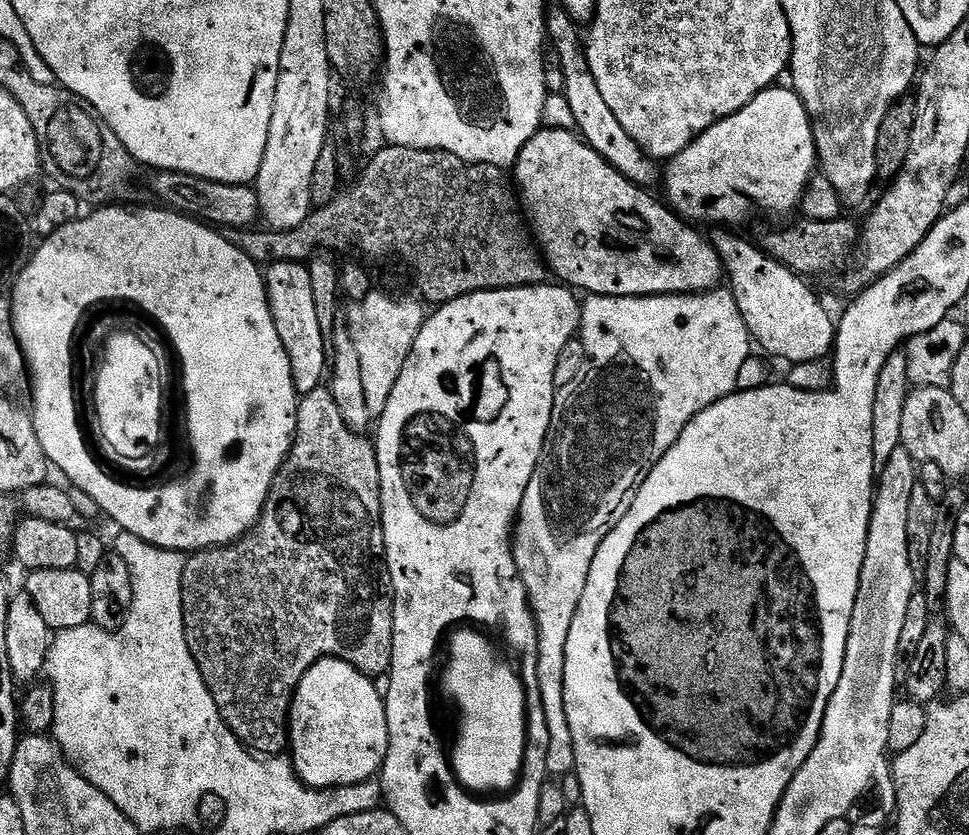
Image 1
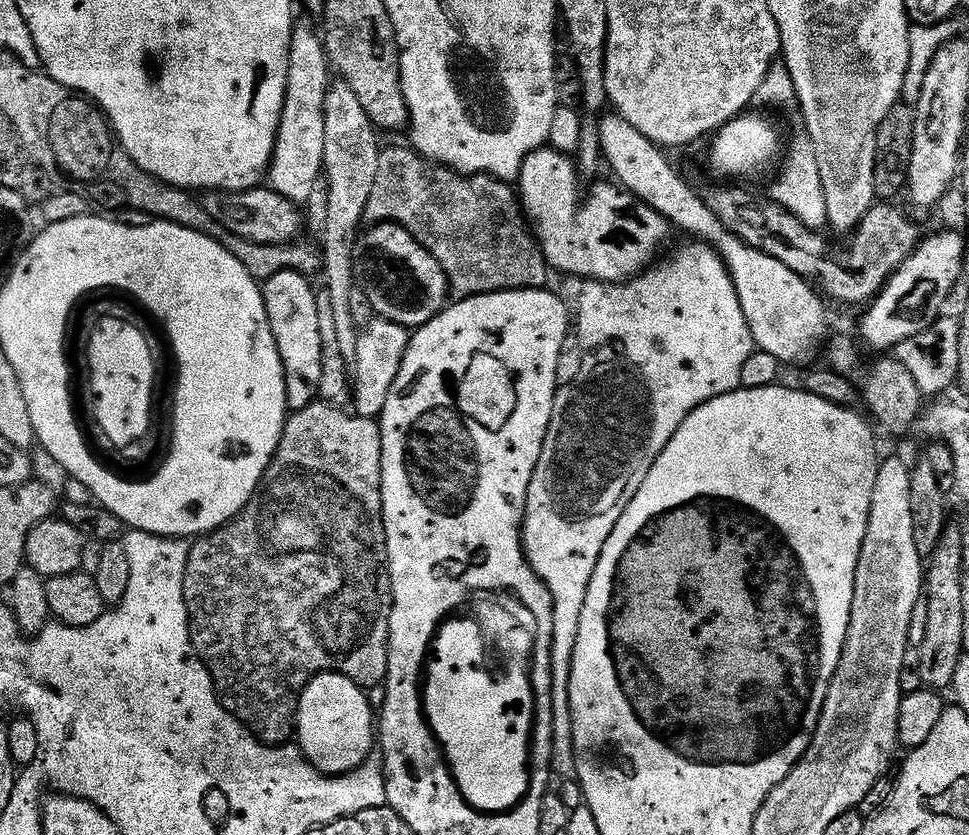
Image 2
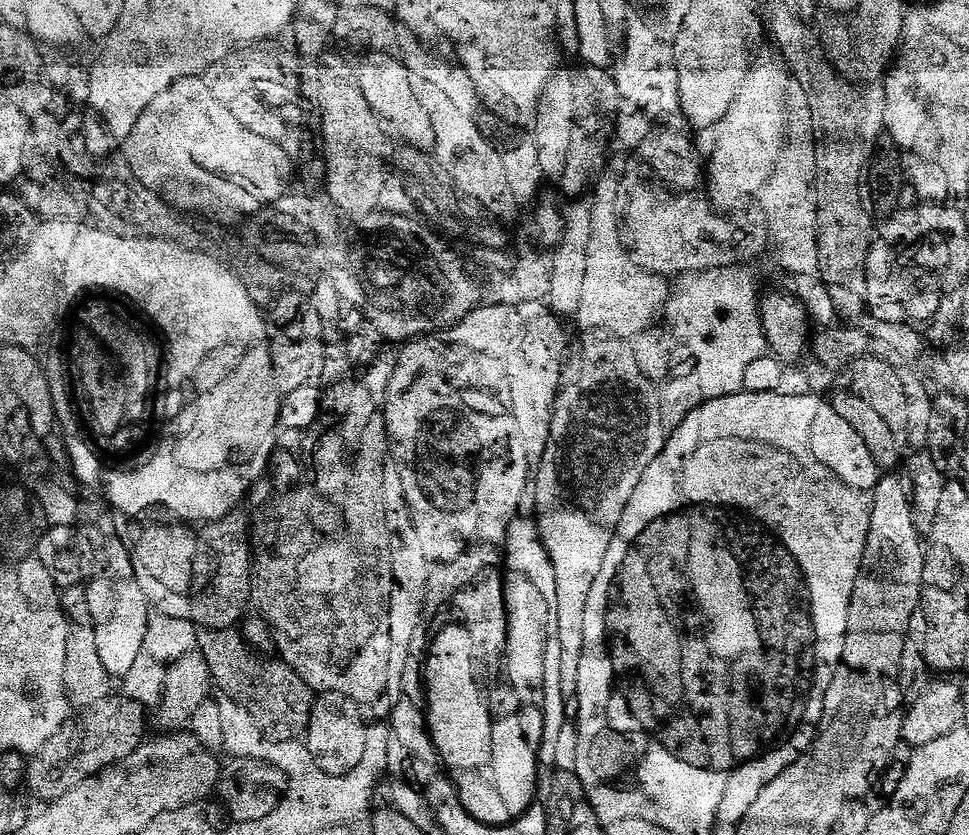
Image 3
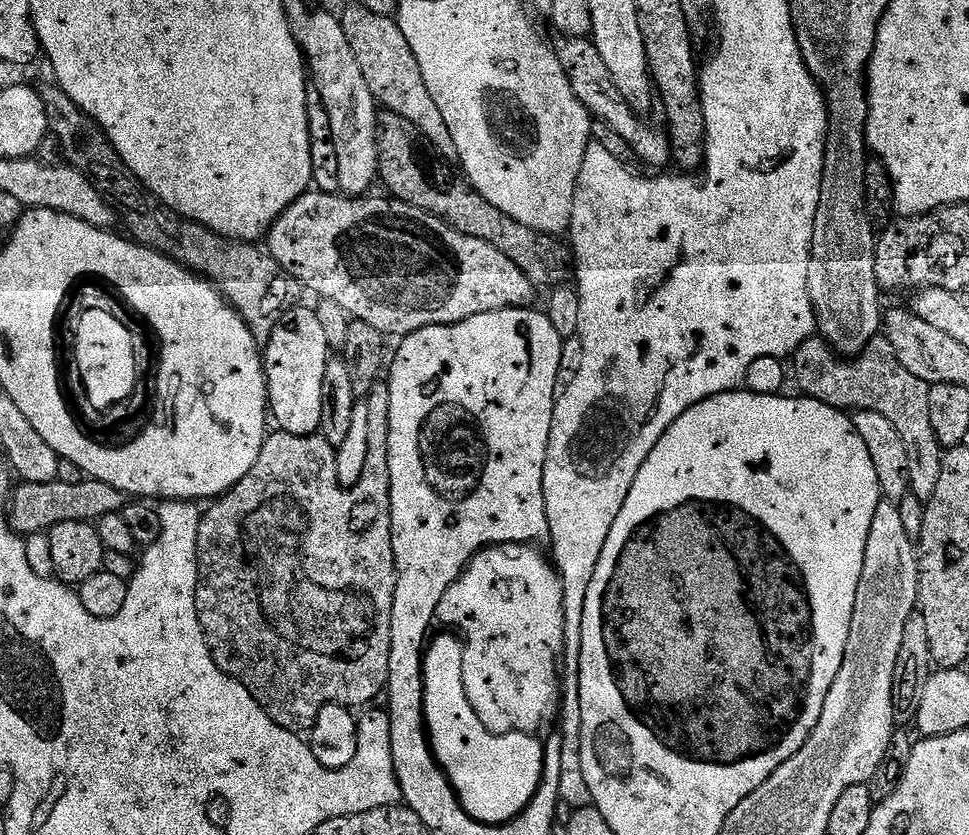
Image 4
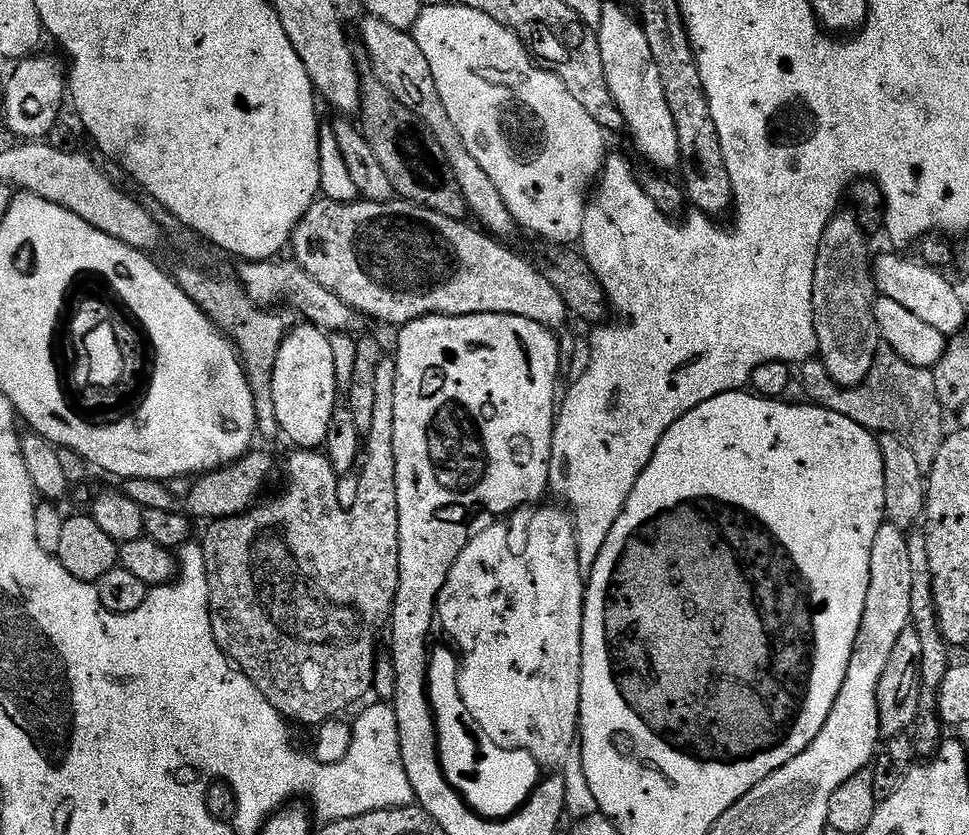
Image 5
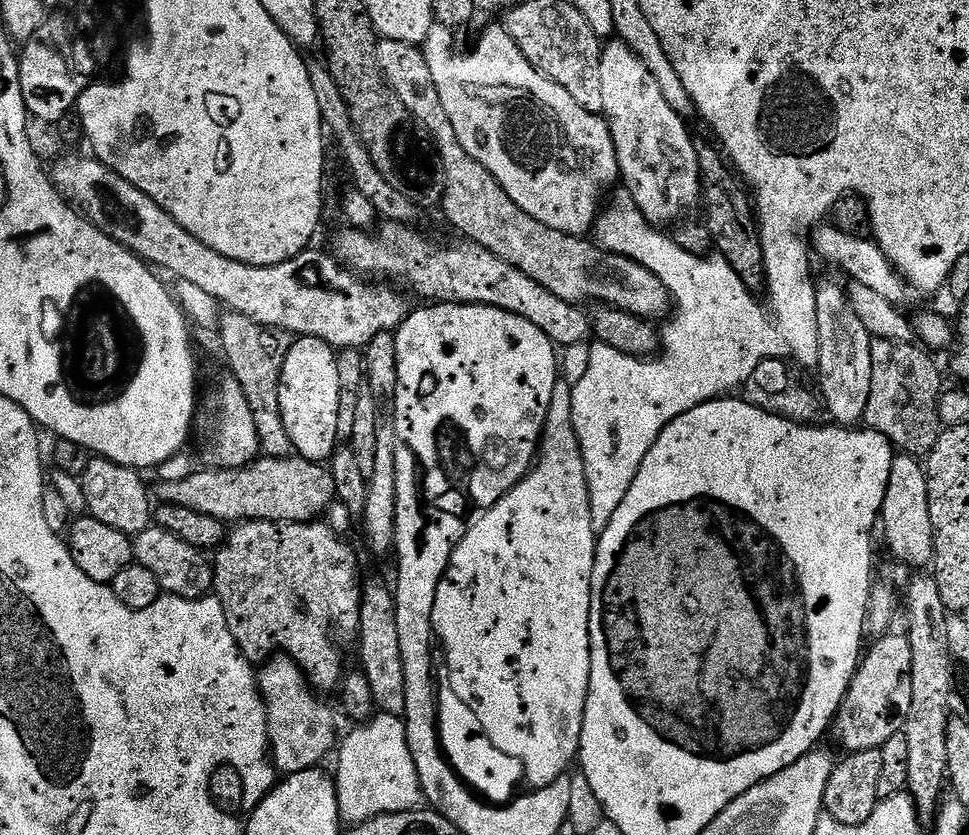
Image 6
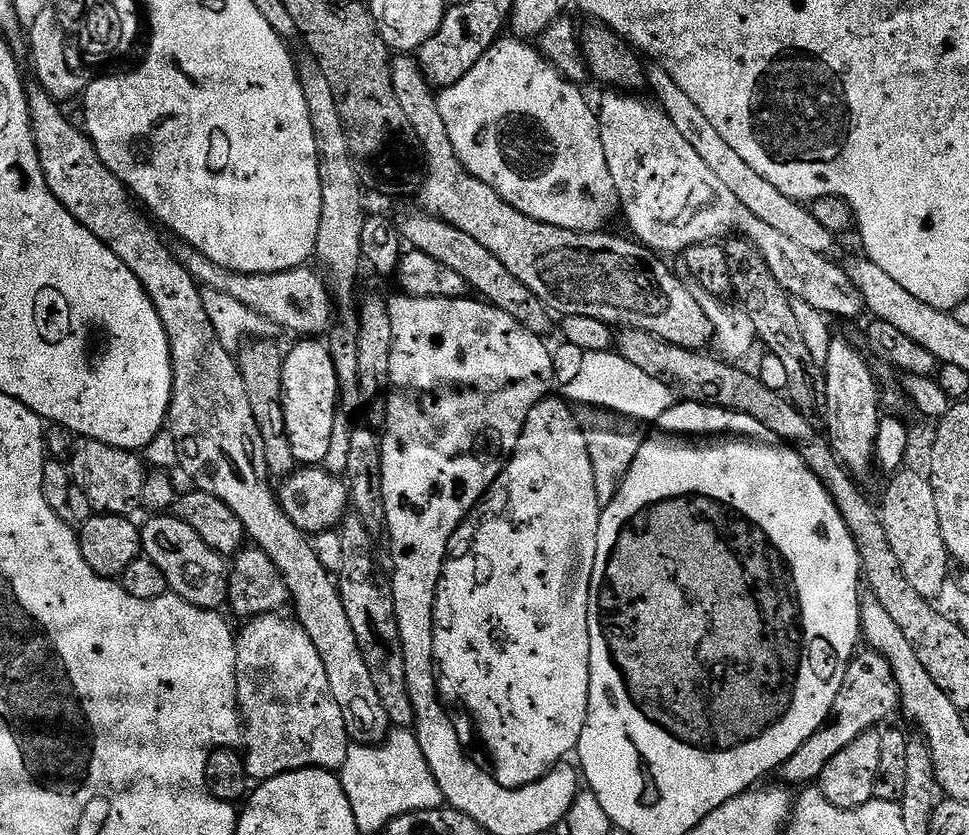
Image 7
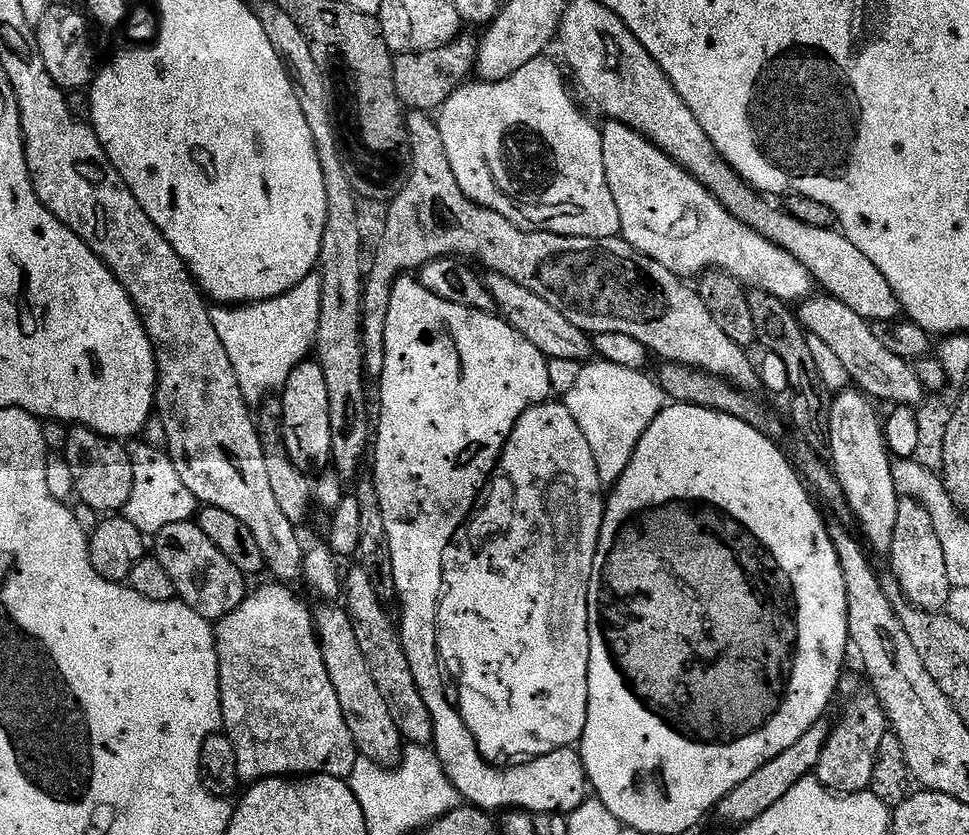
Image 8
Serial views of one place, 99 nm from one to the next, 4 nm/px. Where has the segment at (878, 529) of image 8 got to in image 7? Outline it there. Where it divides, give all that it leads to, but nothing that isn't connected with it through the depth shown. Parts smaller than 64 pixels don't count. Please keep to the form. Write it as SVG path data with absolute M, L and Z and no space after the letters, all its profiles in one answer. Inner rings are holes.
M833 338L830 342L828 361L823 364L826 378L826 435L832 444L836 457L841 464L861 478L874 468L876 439L882 419L880 412L880 392L876 389L876 380L872 377L872 368L864 361L864 356L848 340Z

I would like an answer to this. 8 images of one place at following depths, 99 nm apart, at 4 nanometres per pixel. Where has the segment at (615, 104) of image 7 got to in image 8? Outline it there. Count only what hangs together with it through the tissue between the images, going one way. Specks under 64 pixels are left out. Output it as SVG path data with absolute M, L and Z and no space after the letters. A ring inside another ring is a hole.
M609 119L606 124L600 134L606 182L618 206L620 236L630 246L634 246L634 250L646 254L646 258L654 258L654 262L666 266L666 270L681 278L696 278L709 269L720 269L741 284L761 288L779 300L800 302L813 295L812 272L798 258L794 258L794 254L779 248L758 230L736 218L697 176L692 176L643 133L618 120Z

